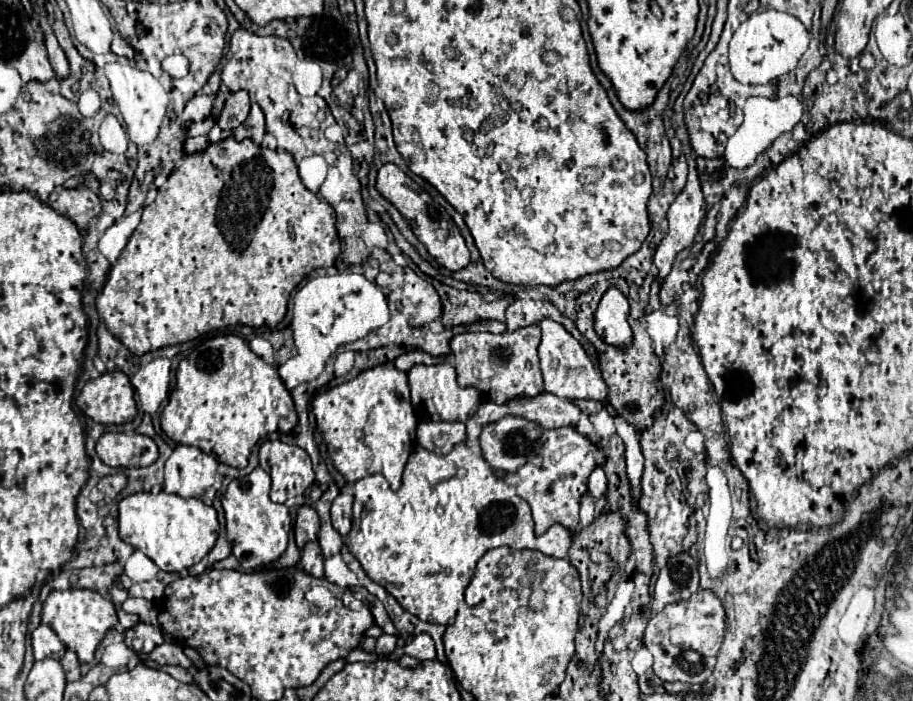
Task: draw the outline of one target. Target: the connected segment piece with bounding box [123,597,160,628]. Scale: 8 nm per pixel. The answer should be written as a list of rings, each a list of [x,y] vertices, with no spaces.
[[[127,599],[123,603],[123,611],[125,613],[133,613],[138,615],[141,622],[151,624],[154,627],[160,628],[158,623],[158,610],[145,599]]]

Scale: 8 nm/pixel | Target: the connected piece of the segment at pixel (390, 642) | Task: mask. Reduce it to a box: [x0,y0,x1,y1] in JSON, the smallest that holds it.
[375,633,397,655]

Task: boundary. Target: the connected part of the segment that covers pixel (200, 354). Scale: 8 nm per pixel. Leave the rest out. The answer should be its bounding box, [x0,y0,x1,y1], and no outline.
[161,335,297,469]

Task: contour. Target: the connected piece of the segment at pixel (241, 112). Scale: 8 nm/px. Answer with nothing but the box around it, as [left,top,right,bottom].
[217,91,251,129]

